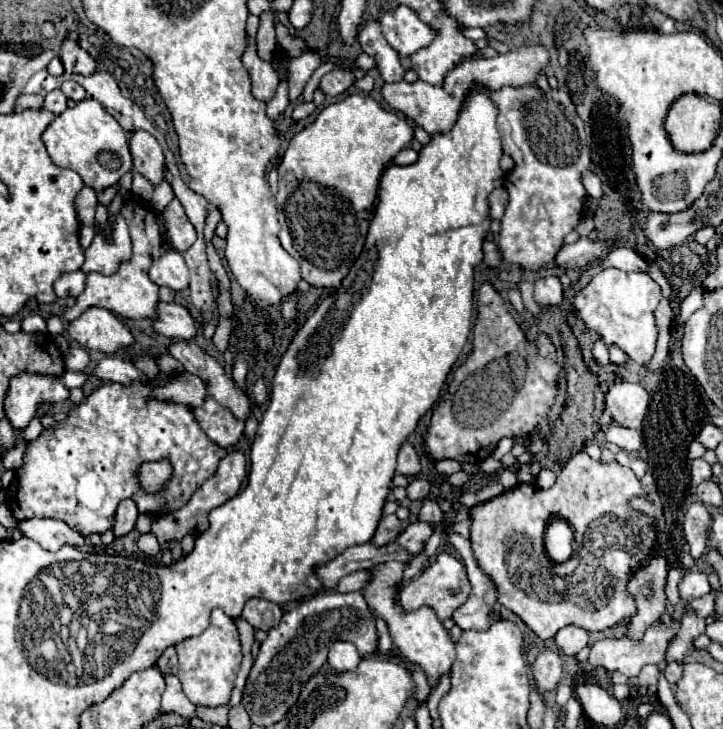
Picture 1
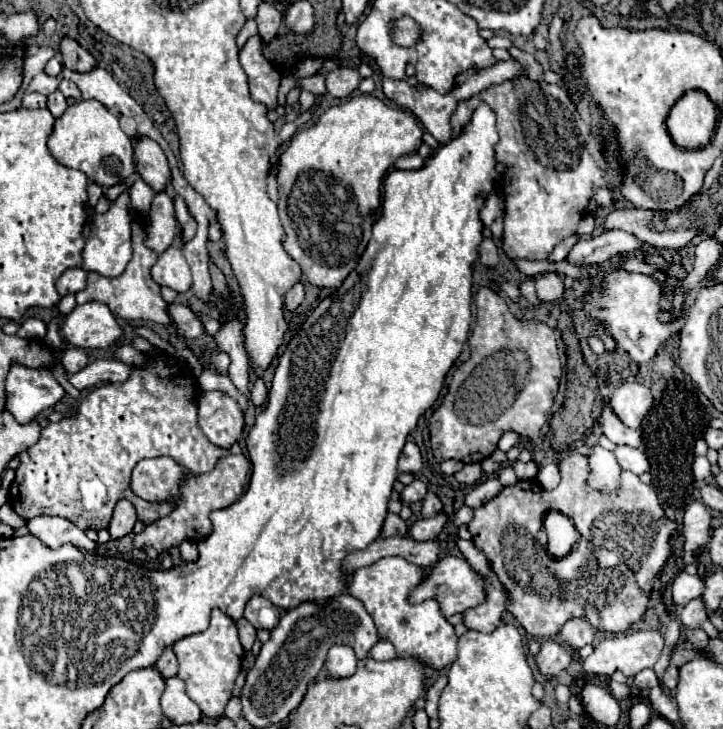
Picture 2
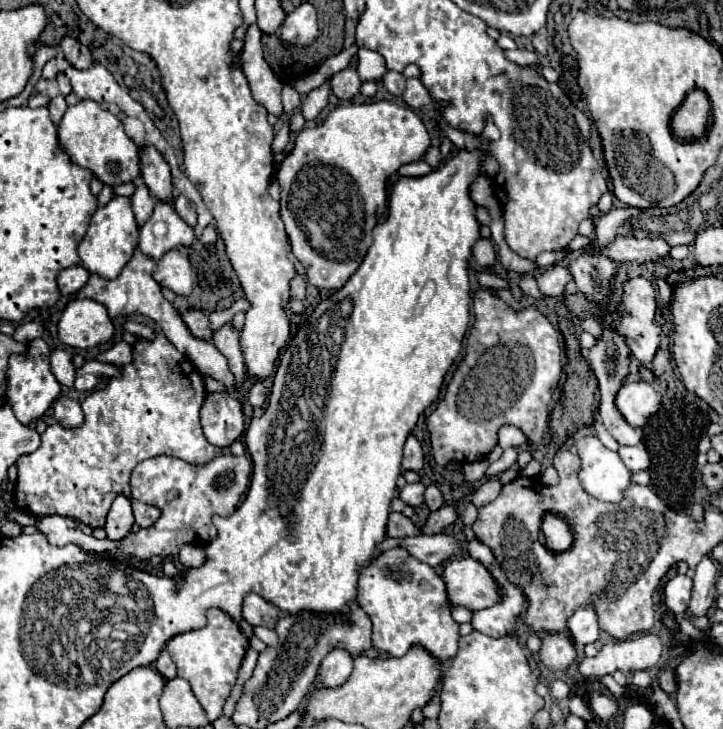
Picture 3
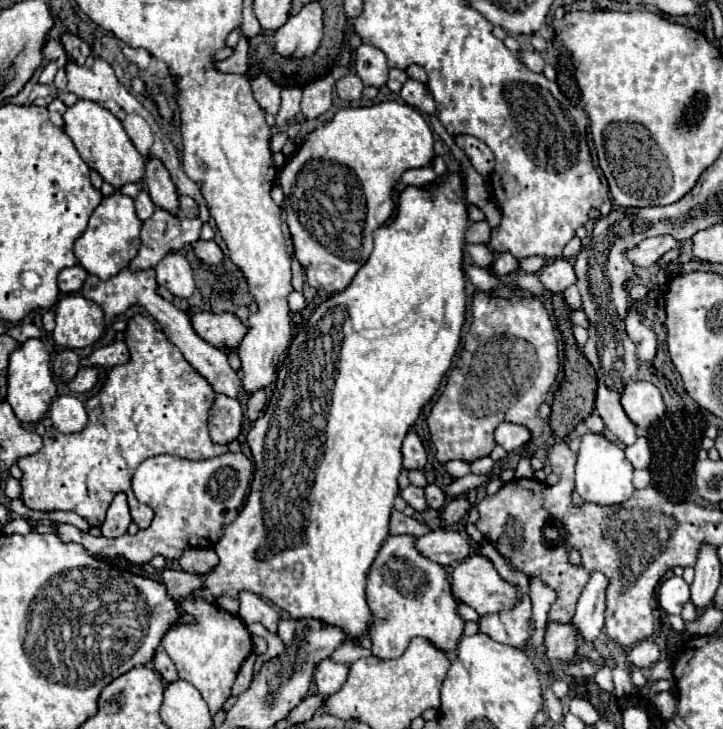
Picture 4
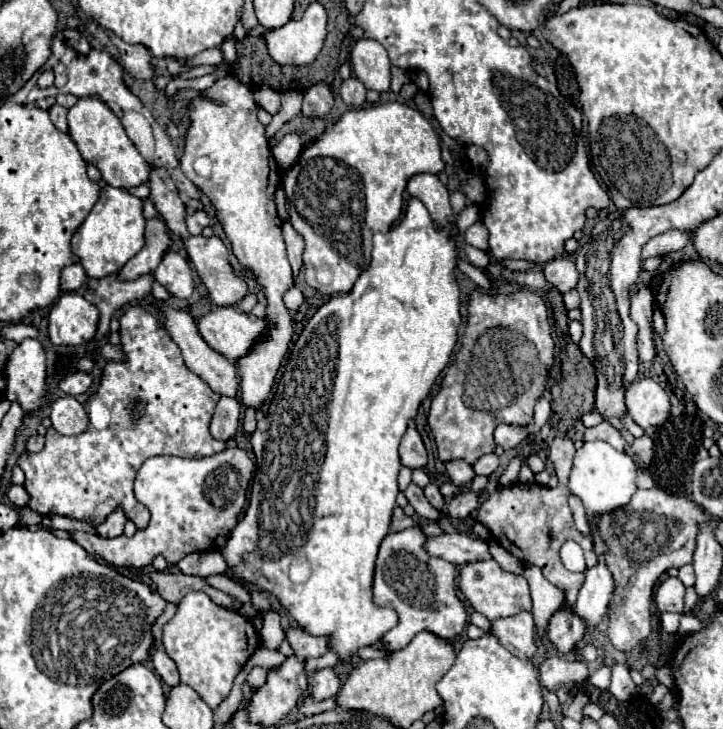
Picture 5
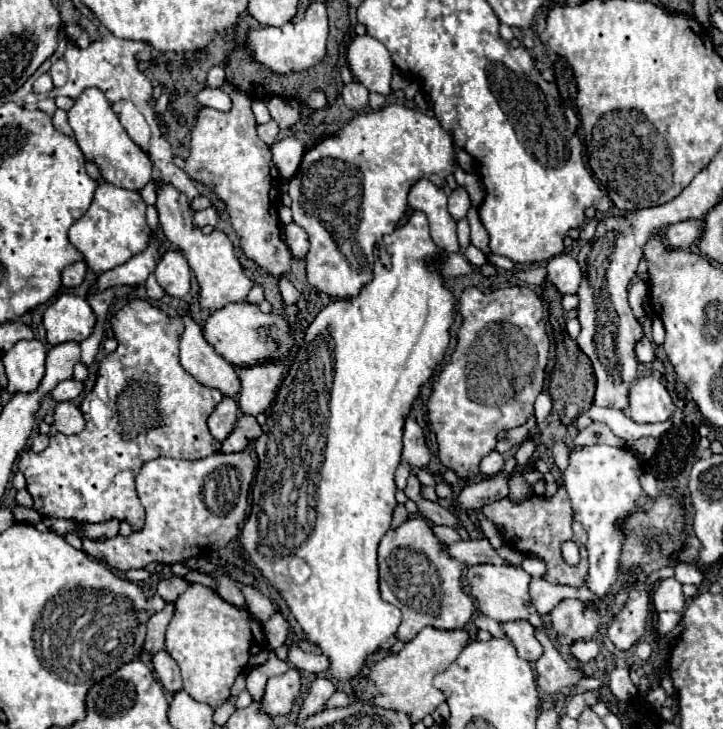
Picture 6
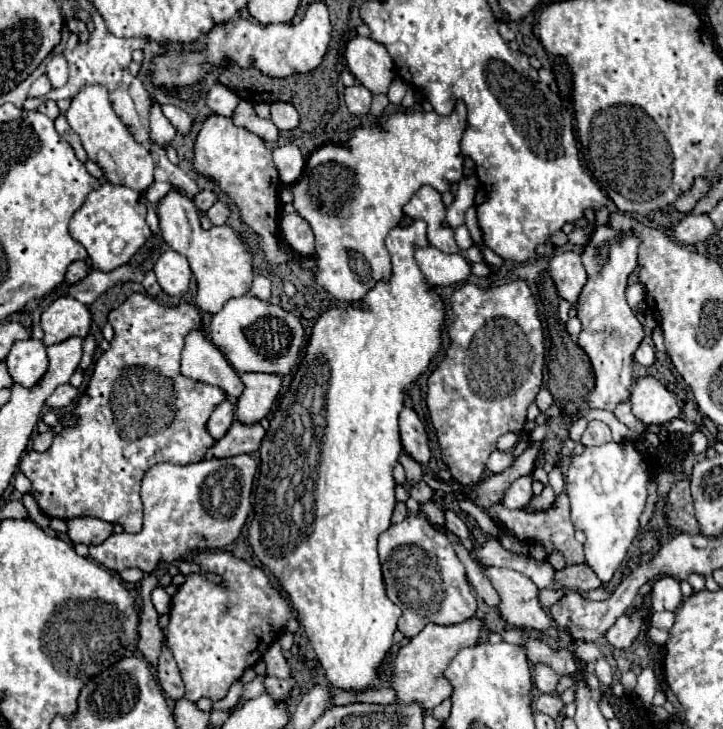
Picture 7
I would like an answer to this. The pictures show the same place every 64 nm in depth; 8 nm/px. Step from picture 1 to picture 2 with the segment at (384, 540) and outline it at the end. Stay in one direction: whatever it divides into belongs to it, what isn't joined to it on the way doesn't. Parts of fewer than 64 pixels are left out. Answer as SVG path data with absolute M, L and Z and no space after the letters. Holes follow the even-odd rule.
M388 514L384 528L382 528L382 538L390 538L390 536L406 536L408 534L408 524L406 520L402 520L398 514Z

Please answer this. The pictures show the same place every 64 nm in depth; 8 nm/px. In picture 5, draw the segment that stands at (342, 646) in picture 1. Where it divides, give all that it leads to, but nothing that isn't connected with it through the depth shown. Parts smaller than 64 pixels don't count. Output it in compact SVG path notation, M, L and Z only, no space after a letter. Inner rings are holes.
M324 668L324 670L314 672L314 676L310 678L310 684L312 684L312 692L310 692L312 700L320 702L320 700L326 700L338 694L340 676L334 668Z

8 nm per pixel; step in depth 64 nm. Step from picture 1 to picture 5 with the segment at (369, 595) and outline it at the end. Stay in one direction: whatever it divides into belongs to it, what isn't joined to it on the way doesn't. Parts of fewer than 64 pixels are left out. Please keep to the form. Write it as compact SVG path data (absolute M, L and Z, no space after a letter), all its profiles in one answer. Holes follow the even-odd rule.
M416 524L412 528L388 534L378 550L378 560L376 560L376 574L374 574L374 602L378 606L388 606L394 608L400 616L400 622L396 628L392 628L390 632L386 632L386 636L382 638L382 642L386 644L386 650L396 652L402 650L406 646L406 640L412 640L418 632L428 630L434 632L446 640L454 640L460 636L460 632L468 626L468 610L464 606L464 602L458 596L458 588L456 588L456 564L446 562L442 558L430 556L424 548L428 536L422 532L422 528Z

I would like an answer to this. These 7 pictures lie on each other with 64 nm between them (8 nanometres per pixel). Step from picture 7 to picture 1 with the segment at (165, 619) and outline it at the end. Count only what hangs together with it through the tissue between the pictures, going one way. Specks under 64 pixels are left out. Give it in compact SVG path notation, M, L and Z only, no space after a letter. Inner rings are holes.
M172 646L166 648L166 650L162 652L162 656L158 658L156 666L158 666L158 670L160 670L162 674L176 674L176 672L178 672L178 658L176 658L176 650L174 650Z

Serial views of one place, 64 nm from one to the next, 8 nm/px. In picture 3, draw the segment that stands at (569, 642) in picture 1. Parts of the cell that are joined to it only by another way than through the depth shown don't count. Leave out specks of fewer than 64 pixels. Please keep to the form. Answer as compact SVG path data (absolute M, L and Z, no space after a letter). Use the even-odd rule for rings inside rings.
M582 606L578 608L572 618L568 620L568 632L578 644L590 644L596 642L600 636L600 626L598 626L598 616L594 606Z

